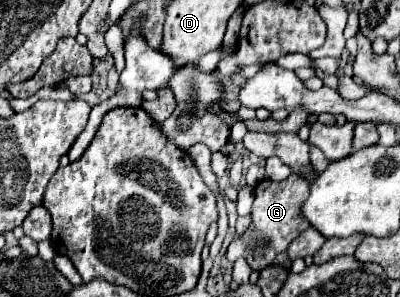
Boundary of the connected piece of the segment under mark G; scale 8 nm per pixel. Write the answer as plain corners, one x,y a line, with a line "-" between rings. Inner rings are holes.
290,175
283,181
260,181
254,189
254,207
252,207
252,223
248,227
248,231
234,239
228,249
226,249
226,257
230,263
234,263
236,259
244,257
248,261
248,265
254,271
262,271
266,265
270,267
276,259
278,253
286,251
288,245
292,243
294,237
298,237
302,231
306,231
310,227
310,223
306,219
300,217
300,205
304,203
304,199
310,194
309,183
300,179
298,175

